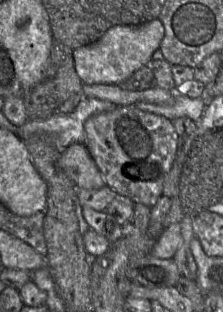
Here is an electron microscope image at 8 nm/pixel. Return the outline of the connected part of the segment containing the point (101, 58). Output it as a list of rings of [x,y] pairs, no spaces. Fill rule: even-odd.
[[[159,18],[139,25],[116,25],[97,41],[73,49],[74,65],[84,84],[114,84],[130,77],[142,66],[149,65],[153,54],[160,49],[165,30]]]

